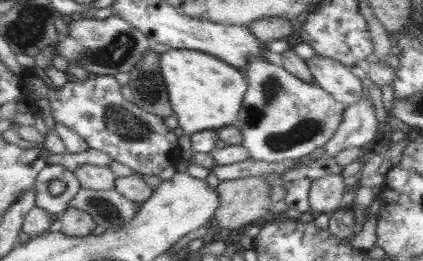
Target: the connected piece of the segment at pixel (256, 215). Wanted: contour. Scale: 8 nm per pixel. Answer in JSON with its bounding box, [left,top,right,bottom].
[213,176,271,230]

